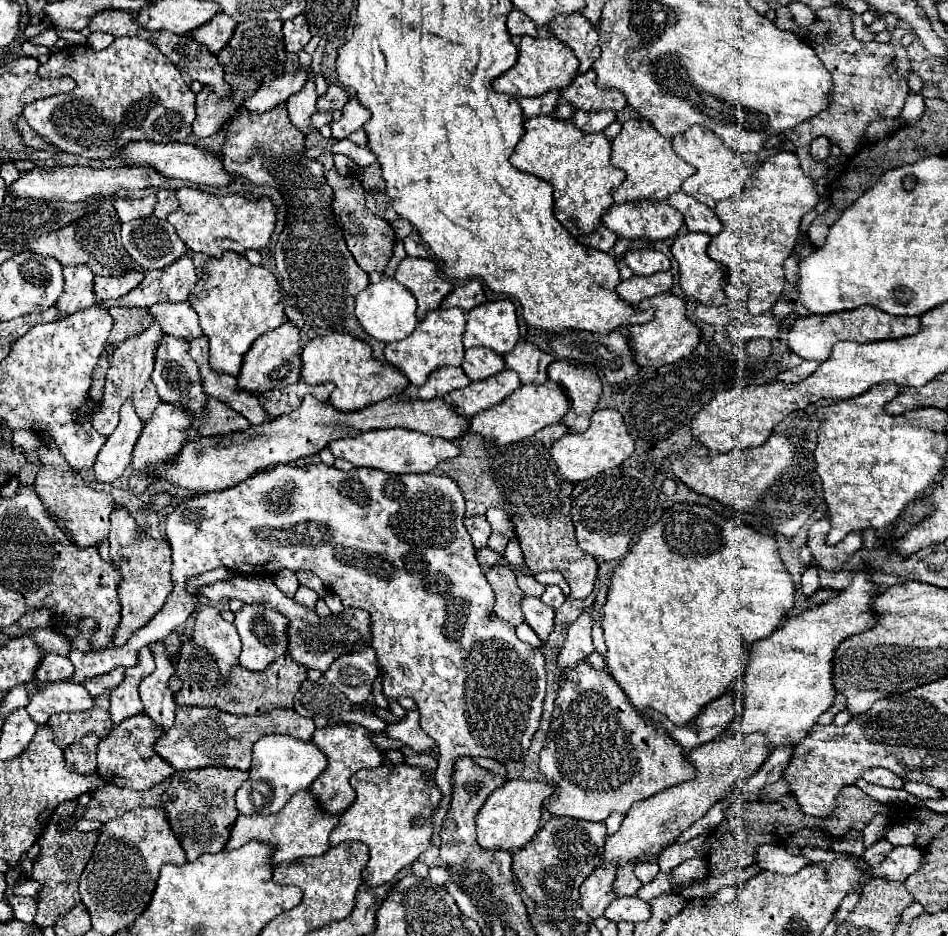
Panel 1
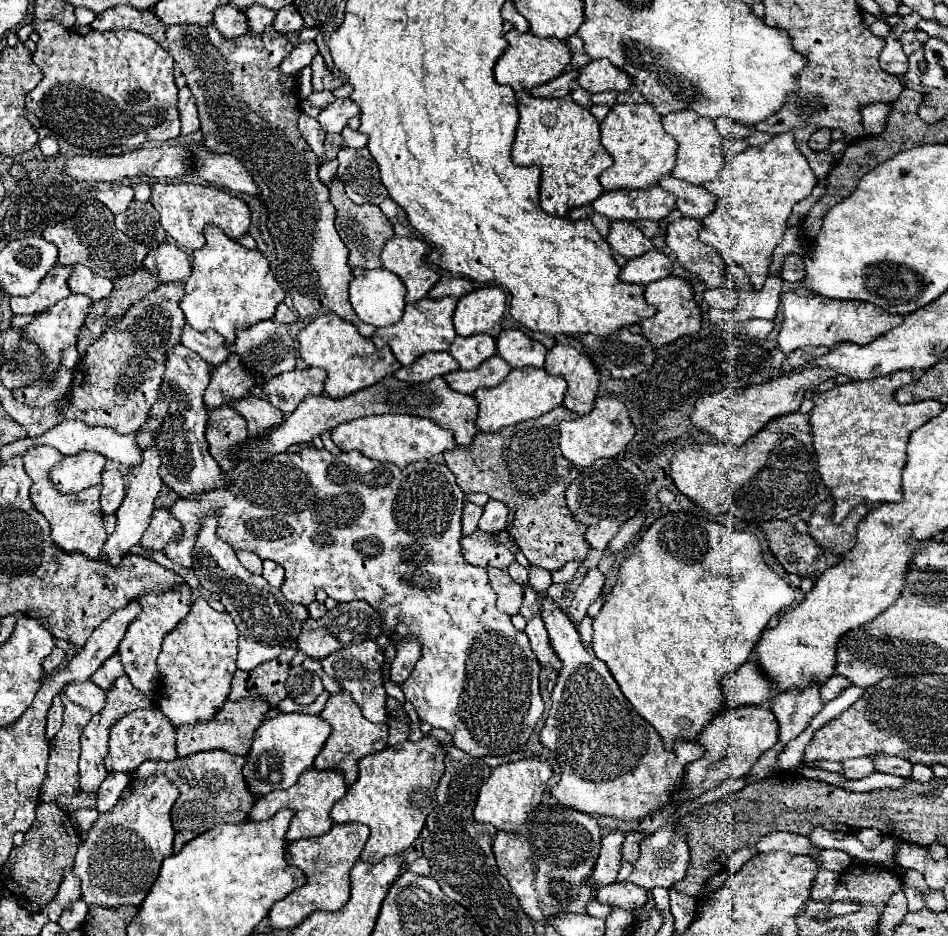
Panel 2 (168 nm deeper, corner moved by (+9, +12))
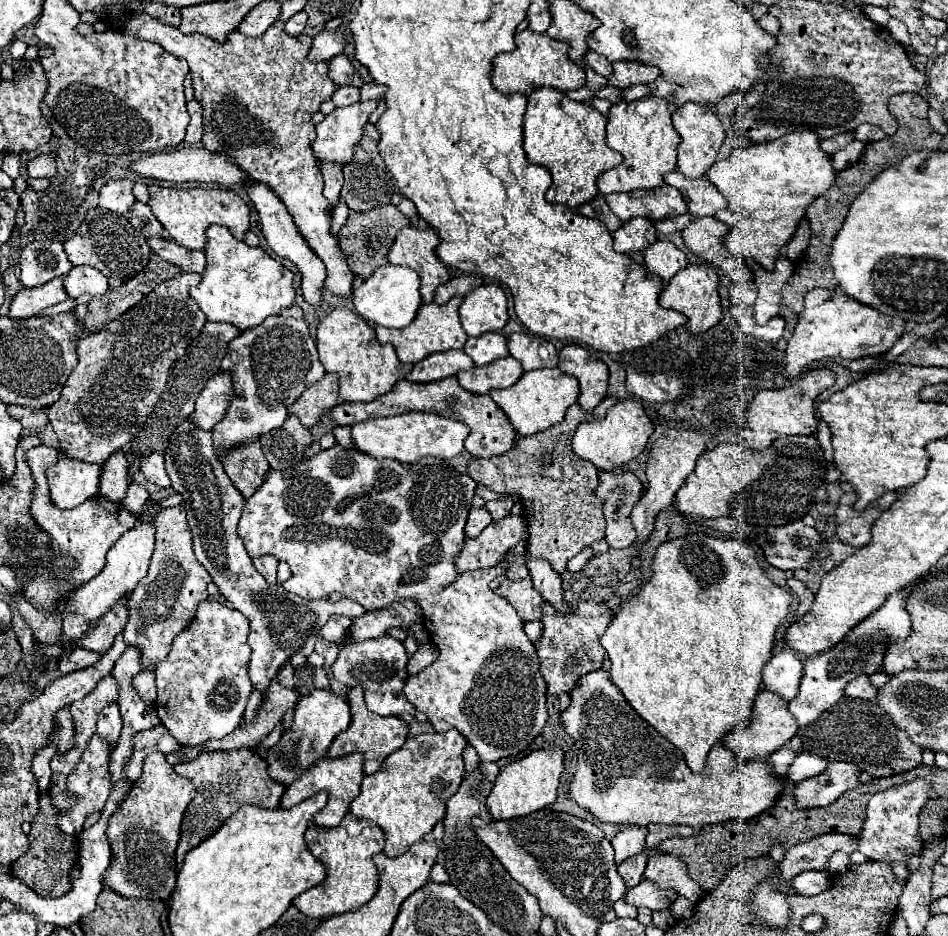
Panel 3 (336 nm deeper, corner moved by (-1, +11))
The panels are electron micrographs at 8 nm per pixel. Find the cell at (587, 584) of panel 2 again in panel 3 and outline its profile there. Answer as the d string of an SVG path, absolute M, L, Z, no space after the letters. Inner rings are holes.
M666 431L650 449L650 455L648 455L648 463L646 463L646 477L648 477L648 491L642 495L640 503L634 505L632 509L632 525L636 529L636 541L634 545L642 545L648 541L652 529L654 529L654 519L656 515L672 505L674 501L674 495L676 491L680 489L680 485L684 483L684 479L694 471L694 465L696 465L696 459L698 455L706 449L706 445L710 443L714 433L704 433L702 431Z

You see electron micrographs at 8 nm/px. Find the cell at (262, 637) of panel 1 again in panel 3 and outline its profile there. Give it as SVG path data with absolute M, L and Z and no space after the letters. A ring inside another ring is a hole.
M190 417L182 425L178 425L164 451L166 473L172 481L172 489L184 497L188 525L194 537L196 559L210 573L212 583L216 583L220 589L220 595L224 595L226 601L232 603L232 607L238 609L250 621L248 645L252 647L252 659L248 671L252 683L260 687L264 693L270 681L276 677L278 667L286 663L292 657L292 653L306 643L308 637L318 635L330 615L358 617L364 613L364 607L350 599L340 599L336 603L330 603L326 599L302 599L294 593L284 591L280 583L268 583L254 569L236 533L238 519L242 515L246 499L240 491L236 491L236 487L224 471L222 461L216 457L218 455L214 449L212 431L196 427L190 421Z

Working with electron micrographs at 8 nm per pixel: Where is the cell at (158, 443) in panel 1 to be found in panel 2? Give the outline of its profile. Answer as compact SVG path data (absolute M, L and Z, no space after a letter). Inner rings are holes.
M152 444L150 448L142 450L142 464L128 470L128 492L124 496L122 506L116 512L116 530L108 536L108 540L102 548L102 554L100 554L114 568L122 562L122 558L126 554L130 554L132 546L140 544L140 538L150 524L150 516L152 516L152 510L154 510L154 500L156 500L160 488L164 486L162 478L158 476L158 468L160 468L160 456L158 456L158 452L154 450L154 444Z

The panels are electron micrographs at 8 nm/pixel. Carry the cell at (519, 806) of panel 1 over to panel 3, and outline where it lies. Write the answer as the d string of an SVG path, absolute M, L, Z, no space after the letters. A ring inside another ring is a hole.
M540 749L540 751L534 751L518 761L512 761L510 765L502 767L498 773L498 779L494 783L494 789L486 801L492 819L506 821L506 819L514 819L514 817L524 817L524 815L530 815L538 809L548 807L550 803L554 803L562 769L564 769L564 763L562 763L560 749Z

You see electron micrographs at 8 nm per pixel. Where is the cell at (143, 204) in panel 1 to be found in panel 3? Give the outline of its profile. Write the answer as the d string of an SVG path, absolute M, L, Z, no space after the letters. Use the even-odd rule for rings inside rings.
M130 179L106 183L100 189L100 203L98 205L102 209L108 209L108 211L124 215L136 203L136 197L132 195L132 187L134 187L134 183Z

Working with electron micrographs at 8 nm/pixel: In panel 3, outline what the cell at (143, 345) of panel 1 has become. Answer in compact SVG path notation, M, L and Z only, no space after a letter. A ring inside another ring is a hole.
M180 273L160 283L144 301L110 321L102 331L80 339L78 365L66 379L60 399L48 407L48 419L68 457L104 463L116 449L126 449L142 429L164 391L170 367L206 323L190 297L190 287L200 279L198 273Z

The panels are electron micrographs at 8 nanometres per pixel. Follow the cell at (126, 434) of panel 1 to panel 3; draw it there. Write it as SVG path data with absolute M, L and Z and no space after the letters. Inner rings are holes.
M58 457L46 473L52 501L60 509L72 509L98 495L102 463L86 463L72 457Z

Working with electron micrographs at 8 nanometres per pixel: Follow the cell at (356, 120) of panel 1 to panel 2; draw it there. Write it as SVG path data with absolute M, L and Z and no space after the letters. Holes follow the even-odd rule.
M336 100L334 104L330 104L328 108L324 108L320 114L318 114L318 122L320 122L320 128L324 132L332 132L332 134L340 134L342 128L348 124L348 120L352 116L360 114L360 108L350 100Z

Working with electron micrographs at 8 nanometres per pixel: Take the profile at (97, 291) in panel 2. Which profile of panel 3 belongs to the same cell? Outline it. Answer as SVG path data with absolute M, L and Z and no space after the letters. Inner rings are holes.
M88 265L74 267L66 275L64 285L66 285L66 291L72 299L76 299L84 293L90 297L102 297L110 289L108 279L100 271L96 271L94 267L88 267Z

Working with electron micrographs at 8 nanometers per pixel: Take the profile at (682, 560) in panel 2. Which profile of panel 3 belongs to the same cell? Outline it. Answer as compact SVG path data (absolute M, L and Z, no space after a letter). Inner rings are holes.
M690 533L684 537L676 537L670 541L660 543L656 549L656 555L652 559L652 577L634 595L630 595L622 605L620 611L614 615L610 621L606 633L600 637L600 645L606 649L612 667L610 667L610 679L620 687L628 703L644 717L652 727L656 727L668 741L672 741L686 757L686 763L692 771L702 771L708 751L712 745L720 741L720 737L734 725L746 725L750 721L750 709L752 703L760 691L760 681L762 681L762 667L772 657L772 647L774 647L774 633L778 625L784 621L784 617L790 613L790 603L792 603L792 591L778 587L766 571L758 565L756 551L750 545L744 545L734 539L722 539L722 537L710 537L704 533Z

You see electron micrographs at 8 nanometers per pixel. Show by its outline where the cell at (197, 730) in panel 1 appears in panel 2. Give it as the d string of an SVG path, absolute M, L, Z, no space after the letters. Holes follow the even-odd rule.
M244 698L238 702L228 702L224 708L214 716L208 724L196 724L196 726L182 726L176 730L176 750L178 756L190 756L202 750L226 750L232 754L246 756L250 750L250 744L254 740L256 728L264 722L264 714L270 710L270 704L264 698Z

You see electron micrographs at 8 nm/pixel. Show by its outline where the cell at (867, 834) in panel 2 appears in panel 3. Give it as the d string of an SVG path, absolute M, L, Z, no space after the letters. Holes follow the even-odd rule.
M914 779L912 783L876 793L868 801L866 821L858 835L858 851L874 861L882 861L884 857L890 857L892 859L890 867L900 879L908 879L904 853L921 853L922 851L922 841L918 838L919 813L928 801L928 789L930 789L928 781Z

